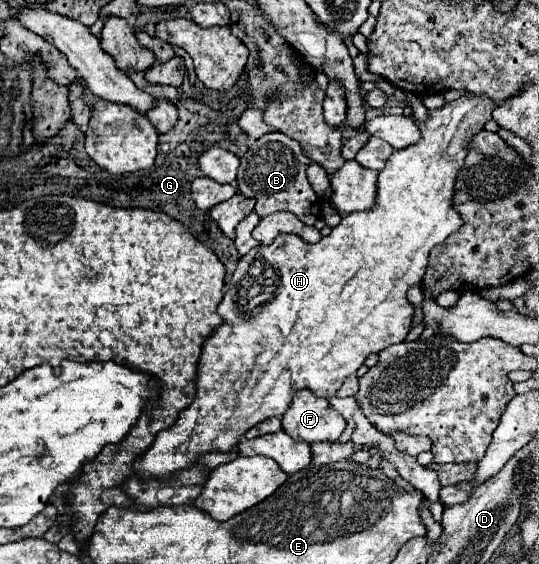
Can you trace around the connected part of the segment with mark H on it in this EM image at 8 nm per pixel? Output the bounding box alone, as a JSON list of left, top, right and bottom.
[133,96,496,480]

